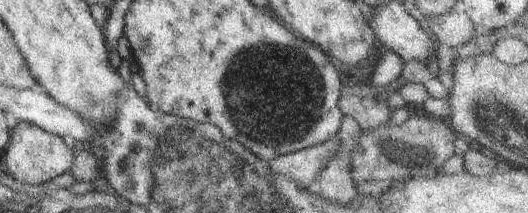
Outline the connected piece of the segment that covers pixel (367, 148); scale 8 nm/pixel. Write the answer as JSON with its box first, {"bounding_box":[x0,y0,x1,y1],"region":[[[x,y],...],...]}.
{"bounding_box":[352,113,456,182],"region":[[[411,113],[411,116],[401,124],[394,126],[386,123],[383,126],[378,126],[373,130],[364,130],[359,137],[359,147],[352,154],[352,175],[356,182],[372,180],[372,179],[394,179],[404,180],[406,178],[426,178],[434,175],[439,167],[452,156],[455,155],[454,140],[456,133],[449,124],[436,117],[429,117],[427,114],[418,117]]]}

